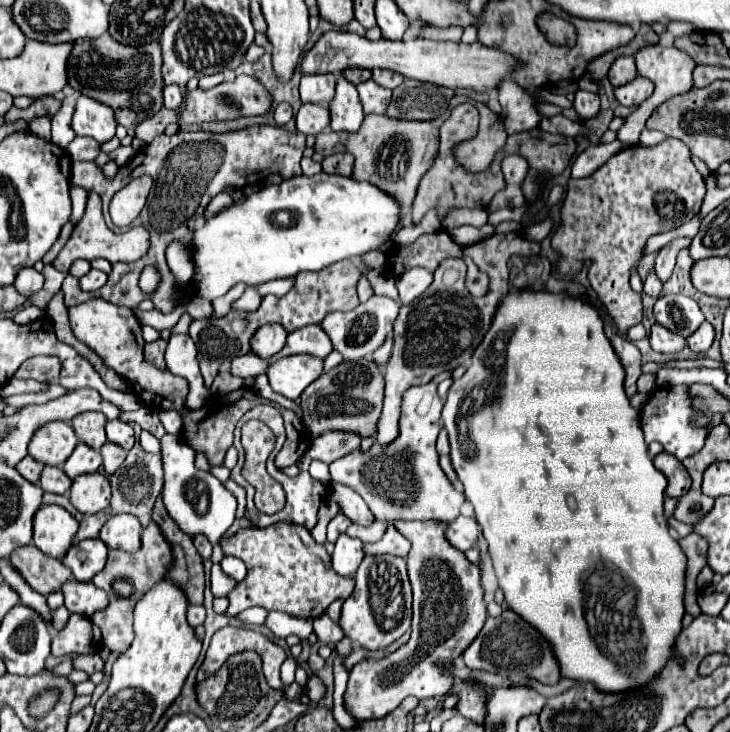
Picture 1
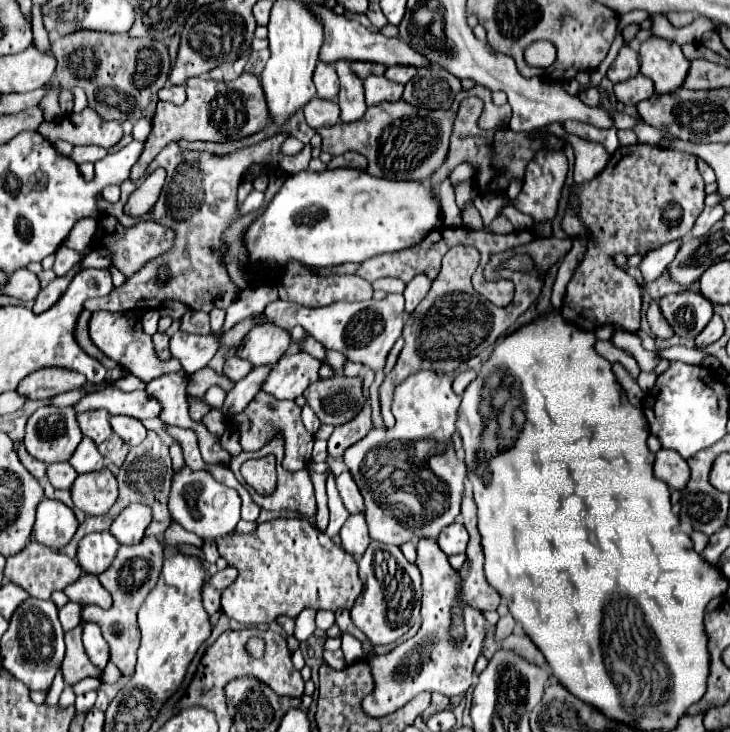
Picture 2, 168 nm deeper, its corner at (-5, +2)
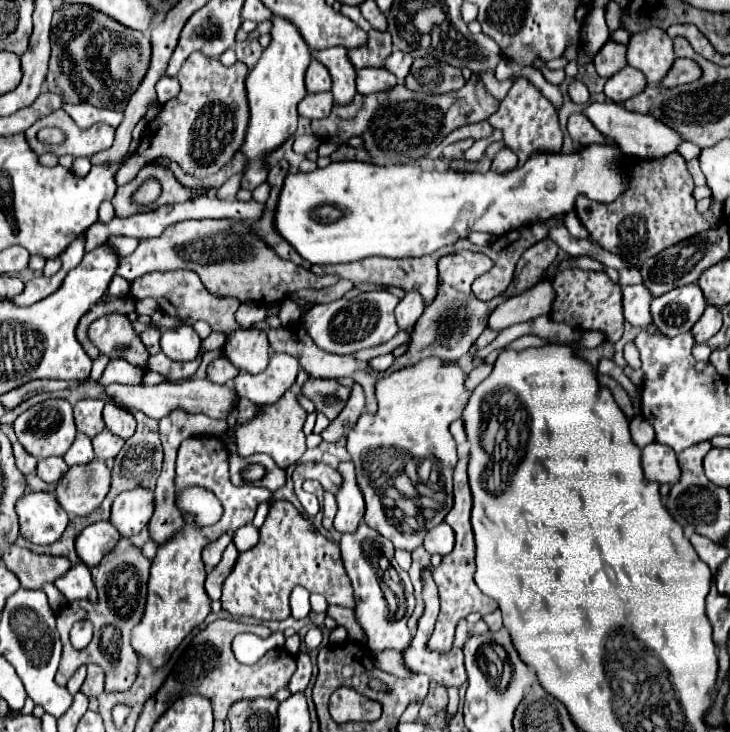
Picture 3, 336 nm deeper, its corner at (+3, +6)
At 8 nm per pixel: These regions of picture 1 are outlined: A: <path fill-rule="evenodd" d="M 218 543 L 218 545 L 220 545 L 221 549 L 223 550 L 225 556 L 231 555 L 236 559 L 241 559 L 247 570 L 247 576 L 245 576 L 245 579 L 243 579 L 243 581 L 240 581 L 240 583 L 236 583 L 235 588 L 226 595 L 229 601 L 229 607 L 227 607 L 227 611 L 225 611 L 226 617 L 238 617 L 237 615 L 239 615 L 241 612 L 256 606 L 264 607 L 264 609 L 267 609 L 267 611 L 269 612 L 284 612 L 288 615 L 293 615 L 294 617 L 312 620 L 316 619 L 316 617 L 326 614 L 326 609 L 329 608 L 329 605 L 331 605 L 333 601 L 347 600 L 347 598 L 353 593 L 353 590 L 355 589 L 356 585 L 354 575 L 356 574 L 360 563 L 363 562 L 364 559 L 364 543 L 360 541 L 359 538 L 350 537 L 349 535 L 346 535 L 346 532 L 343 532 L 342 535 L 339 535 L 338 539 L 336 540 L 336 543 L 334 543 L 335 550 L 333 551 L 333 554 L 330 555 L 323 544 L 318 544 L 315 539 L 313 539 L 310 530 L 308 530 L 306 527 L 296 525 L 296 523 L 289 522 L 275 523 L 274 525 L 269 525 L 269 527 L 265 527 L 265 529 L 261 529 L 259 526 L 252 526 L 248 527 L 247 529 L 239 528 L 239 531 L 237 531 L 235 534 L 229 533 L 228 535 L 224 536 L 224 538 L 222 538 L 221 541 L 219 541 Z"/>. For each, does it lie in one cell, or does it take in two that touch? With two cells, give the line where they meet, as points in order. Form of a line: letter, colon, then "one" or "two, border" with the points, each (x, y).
A: two, border (332, 555), (332, 568), (339, 574), (353, 576)

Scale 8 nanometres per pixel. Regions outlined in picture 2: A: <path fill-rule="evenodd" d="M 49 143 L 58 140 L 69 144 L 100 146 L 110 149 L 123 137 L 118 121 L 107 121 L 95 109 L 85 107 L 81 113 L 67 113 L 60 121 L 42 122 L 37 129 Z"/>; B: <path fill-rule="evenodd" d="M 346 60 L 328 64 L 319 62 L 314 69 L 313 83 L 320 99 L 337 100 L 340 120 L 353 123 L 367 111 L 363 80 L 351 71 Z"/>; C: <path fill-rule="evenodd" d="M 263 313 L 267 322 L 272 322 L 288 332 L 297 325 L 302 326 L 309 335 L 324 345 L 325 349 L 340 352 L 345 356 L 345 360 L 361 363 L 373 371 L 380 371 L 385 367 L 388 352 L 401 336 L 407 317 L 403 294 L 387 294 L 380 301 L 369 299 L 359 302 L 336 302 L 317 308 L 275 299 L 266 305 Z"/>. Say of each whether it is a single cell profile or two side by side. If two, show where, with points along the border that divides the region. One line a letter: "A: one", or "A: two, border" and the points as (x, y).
A: one
B: two, border (334, 64), (338, 77), (337, 99)
C: one

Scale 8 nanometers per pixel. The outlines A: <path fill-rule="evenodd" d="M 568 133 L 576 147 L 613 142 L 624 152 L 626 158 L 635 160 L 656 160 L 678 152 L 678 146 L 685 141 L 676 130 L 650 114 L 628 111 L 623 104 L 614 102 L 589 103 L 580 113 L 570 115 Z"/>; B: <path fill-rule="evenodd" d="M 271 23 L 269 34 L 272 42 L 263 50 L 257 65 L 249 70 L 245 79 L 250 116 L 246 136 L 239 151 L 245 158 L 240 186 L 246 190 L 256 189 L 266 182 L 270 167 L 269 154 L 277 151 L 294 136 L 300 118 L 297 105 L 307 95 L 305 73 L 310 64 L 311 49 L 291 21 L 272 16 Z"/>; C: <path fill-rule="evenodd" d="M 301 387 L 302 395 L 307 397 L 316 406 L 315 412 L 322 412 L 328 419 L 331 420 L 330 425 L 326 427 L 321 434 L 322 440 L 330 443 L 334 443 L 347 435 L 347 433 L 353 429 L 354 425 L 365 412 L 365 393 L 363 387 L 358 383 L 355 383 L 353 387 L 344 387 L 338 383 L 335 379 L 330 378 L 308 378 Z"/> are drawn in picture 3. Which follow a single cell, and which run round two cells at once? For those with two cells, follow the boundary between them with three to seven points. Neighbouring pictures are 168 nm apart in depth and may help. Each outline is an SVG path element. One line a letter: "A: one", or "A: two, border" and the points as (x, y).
A: two, border (583, 111), (583, 114), (608, 140)
B: one
C: two, border (351, 388), (344, 406), (331, 420)

